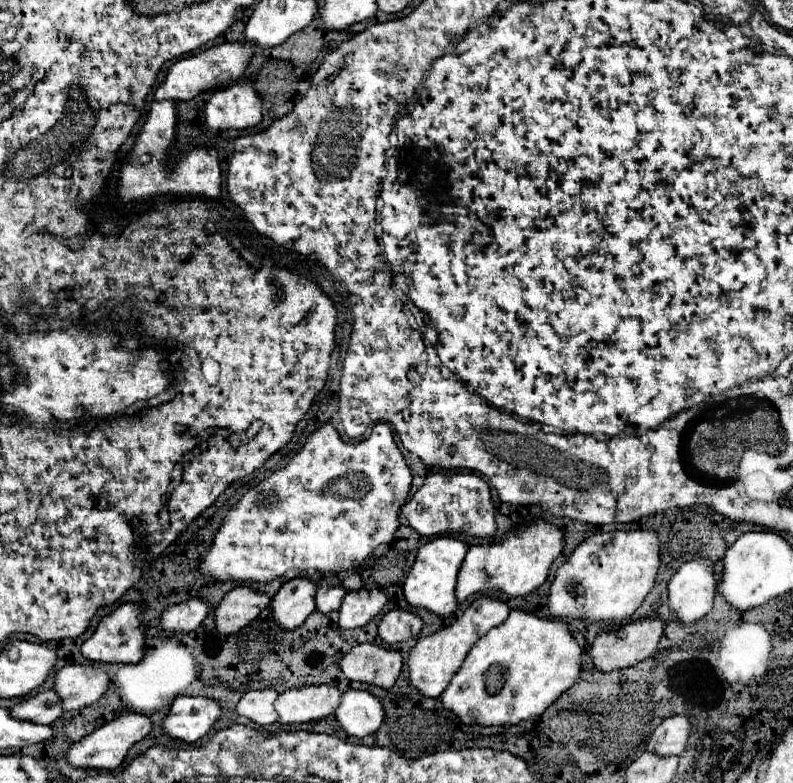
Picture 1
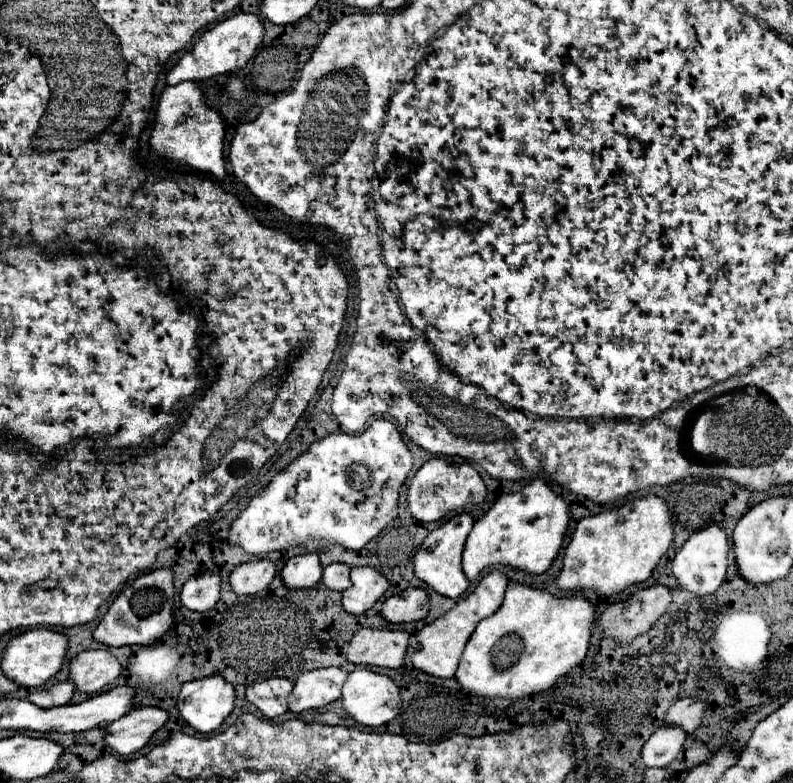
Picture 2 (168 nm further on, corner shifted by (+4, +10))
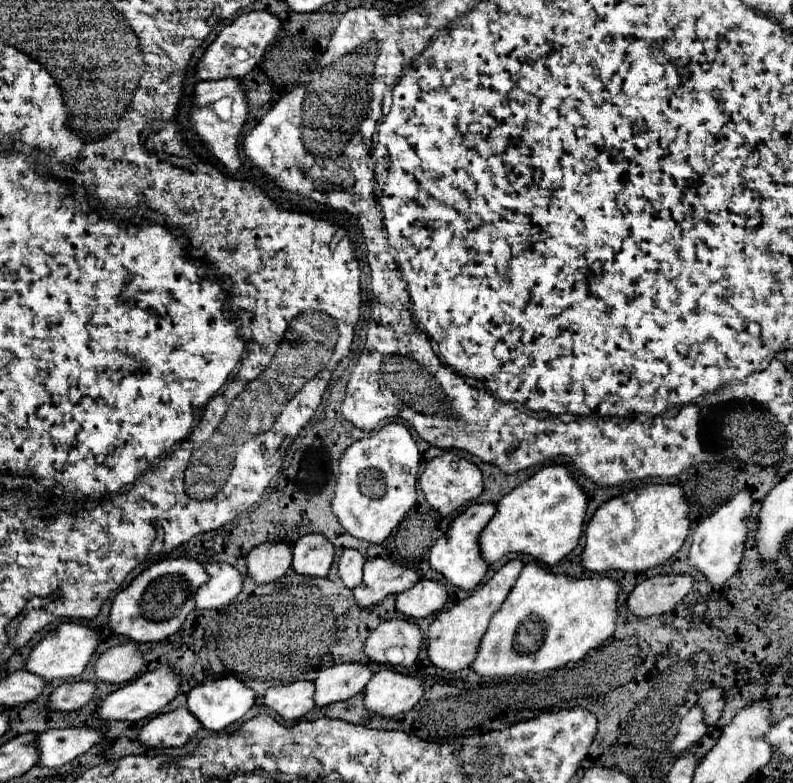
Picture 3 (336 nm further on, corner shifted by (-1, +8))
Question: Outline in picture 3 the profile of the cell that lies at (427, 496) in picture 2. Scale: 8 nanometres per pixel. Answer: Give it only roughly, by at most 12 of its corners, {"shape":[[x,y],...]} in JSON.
{"shape":[[448,452],[426,464],[420,488],[446,518],[484,490],[474,462]]}

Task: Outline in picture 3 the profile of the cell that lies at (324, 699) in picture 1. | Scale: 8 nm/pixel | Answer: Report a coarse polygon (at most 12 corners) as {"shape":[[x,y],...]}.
{"shape":[[364,664],[320,670],[316,706],[352,698],[372,672]]}

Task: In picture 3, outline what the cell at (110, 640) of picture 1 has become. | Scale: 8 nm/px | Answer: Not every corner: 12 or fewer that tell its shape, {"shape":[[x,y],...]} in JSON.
{"shape":[[160,560],[116,594],[108,628],[132,642],[178,632],[208,580]]}

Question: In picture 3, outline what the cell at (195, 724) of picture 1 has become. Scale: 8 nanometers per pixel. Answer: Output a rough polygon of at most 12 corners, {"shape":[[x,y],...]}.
{"shape":[[208,676],[188,692],[202,728],[220,732],[256,694],[234,676]]}

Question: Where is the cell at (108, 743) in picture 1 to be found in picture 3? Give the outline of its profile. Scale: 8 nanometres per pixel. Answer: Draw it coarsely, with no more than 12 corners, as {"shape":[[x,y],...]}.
{"shape":[[186,708],[158,714],[138,732],[148,748],[182,746],[200,724]]}

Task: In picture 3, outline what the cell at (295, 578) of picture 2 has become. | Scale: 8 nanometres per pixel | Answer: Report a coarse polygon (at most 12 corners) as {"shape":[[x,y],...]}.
{"shape":[[322,534],[294,544],[292,568],[304,576],[326,576],[334,546]]}

